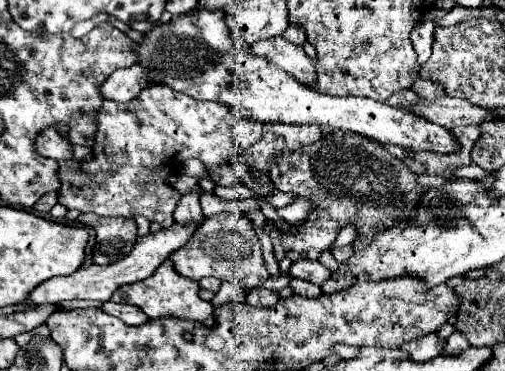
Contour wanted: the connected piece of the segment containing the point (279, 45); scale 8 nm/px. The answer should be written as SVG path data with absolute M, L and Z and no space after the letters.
M282 35L262 39L250 47L250 51L258 57L264 57L268 63L288 71L292 77L296 77L304 85L312 85L316 71L310 57L306 57L304 49L300 45L294 45L286 41Z

